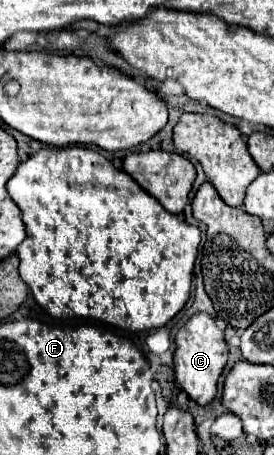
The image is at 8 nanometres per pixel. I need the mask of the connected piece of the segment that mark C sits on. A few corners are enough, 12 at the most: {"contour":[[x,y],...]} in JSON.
{"contour":[[195,314],[177,332],[175,380],[211,404],[229,354],[215,318]]}

